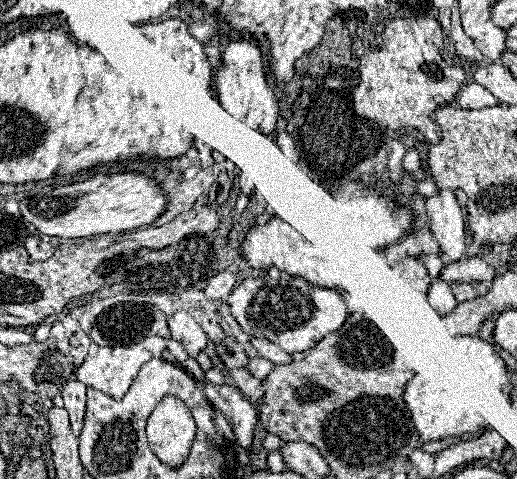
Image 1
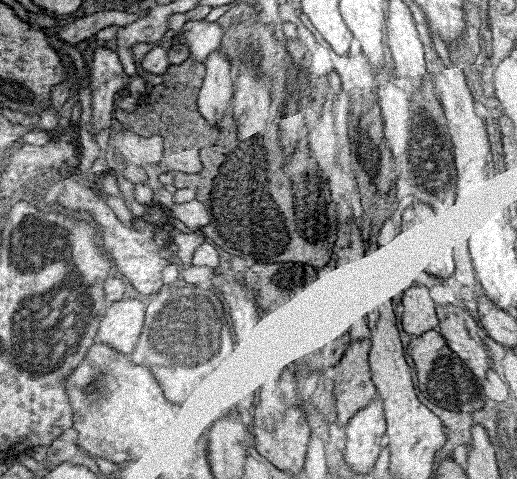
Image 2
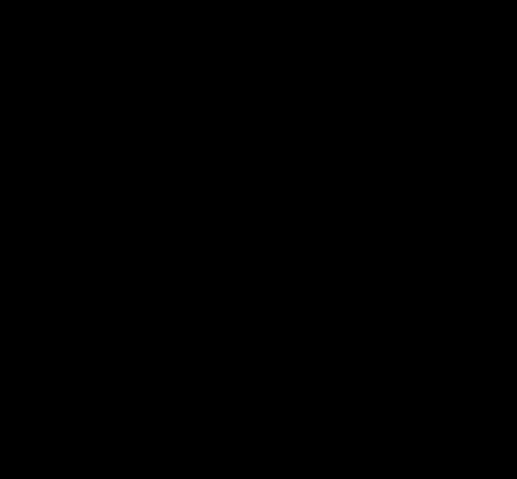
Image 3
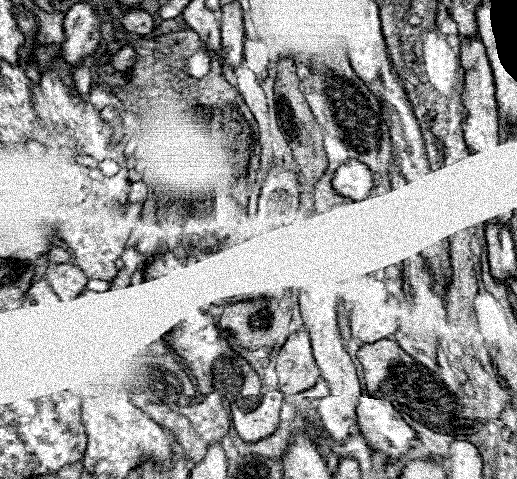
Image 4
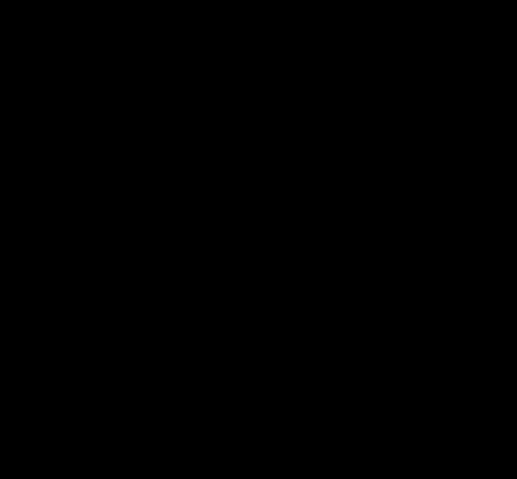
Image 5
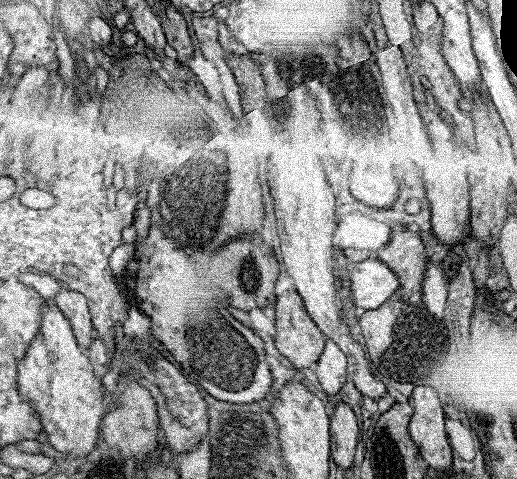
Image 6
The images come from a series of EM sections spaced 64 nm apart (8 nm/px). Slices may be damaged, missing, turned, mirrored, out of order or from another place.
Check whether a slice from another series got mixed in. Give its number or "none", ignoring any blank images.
1

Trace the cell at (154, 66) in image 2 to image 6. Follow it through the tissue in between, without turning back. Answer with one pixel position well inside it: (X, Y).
(100, 32)

